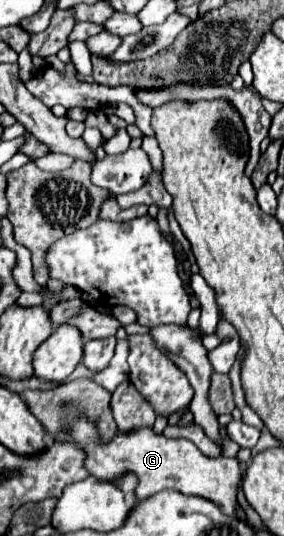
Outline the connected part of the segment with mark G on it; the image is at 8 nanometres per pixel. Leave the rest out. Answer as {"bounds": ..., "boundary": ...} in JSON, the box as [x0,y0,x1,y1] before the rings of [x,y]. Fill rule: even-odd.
{"bounds":[71,417,239,517],"boundary":[[[85,417],[71,421],[71,435],[77,445],[87,453],[85,467],[97,479],[115,481],[127,473],[135,473],[139,485],[135,487],[137,501],[143,501],[159,491],[175,489],[183,495],[205,497],[219,505],[219,509],[229,515],[237,517],[235,501],[237,501],[237,483],[239,483],[239,465],[237,459],[229,457],[207,457],[203,455],[191,441],[187,439],[167,439],[165,435],[155,435],[153,429],[139,429],[133,433],[115,433],[109,443],[99,443],[99,435],[93,423]]]}

